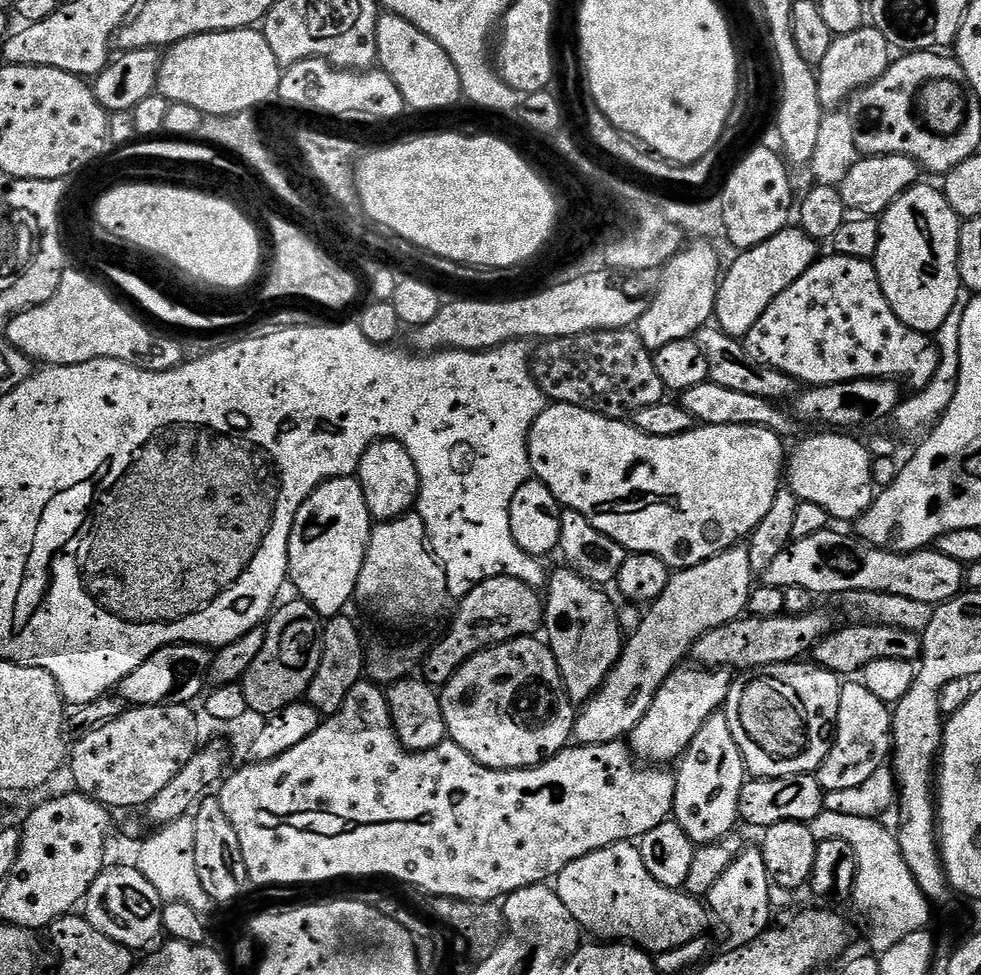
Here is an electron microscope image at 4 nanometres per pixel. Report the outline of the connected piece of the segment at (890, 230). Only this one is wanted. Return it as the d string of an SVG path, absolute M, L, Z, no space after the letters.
M924 183L907 188L882 213L874 263L890 310L910 330L935 334L950 313L957 311L956 303L962 293L958 274L958 234L962 220L939 187L931 188Z

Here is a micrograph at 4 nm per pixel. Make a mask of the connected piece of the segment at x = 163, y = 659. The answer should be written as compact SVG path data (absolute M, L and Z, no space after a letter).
M168 644L160 648L138 670L126 674L118 686L119 699L125 705L145 708L159 704L187 704L199 701L209 683L208 671L212 665L213 653L203 644Z

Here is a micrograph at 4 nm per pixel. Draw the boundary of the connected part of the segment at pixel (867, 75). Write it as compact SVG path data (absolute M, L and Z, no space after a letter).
M865 26L854 30L854 34L835 37L826 50L826 58L818 66L816 81L818 82L818 98L825 110L832 110L847 105L848 101L862 88L873 84L888 68L890 63L890 46L878 29Z

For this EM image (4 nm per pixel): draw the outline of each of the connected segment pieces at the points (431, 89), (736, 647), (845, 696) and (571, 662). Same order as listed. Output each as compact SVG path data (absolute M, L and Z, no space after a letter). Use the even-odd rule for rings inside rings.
M384 14L376 22L376 58L379 67L402 90L402 98L409 109L417 108L420 112L436 112L439 108L452 108L461 103L460 79L458 70L454 70L454 62L450 62L450 54L430 38L430 34L422 34L418 26L406 22L406 18Z
M813 610L804 616L781 614L770 618L745 614L738 620L731 620L702 634L702 638L694 642L690 656L691 659L696 659L693 661L699 667L709 670L713 668L751 670L775 664L790 664L807 657L804 655L807 652L809 655L820 640L833 631L833 628L831 618L819 610Z
M863 682L845 683L838 698L838 718L832 737L832 749L816 769L816 781L824 787L825 792L854 790L854 786L862 786L862 782L866 782L874 770L885 767L891 754L892 712L889 705L874 698Z
M560 566L546 580L543 635L558 662L564 688L573 705L580 706L595 696L612 673L622 651L620 620L603 587L586 582L573 568ZM548 592L548 596L547 596Z

